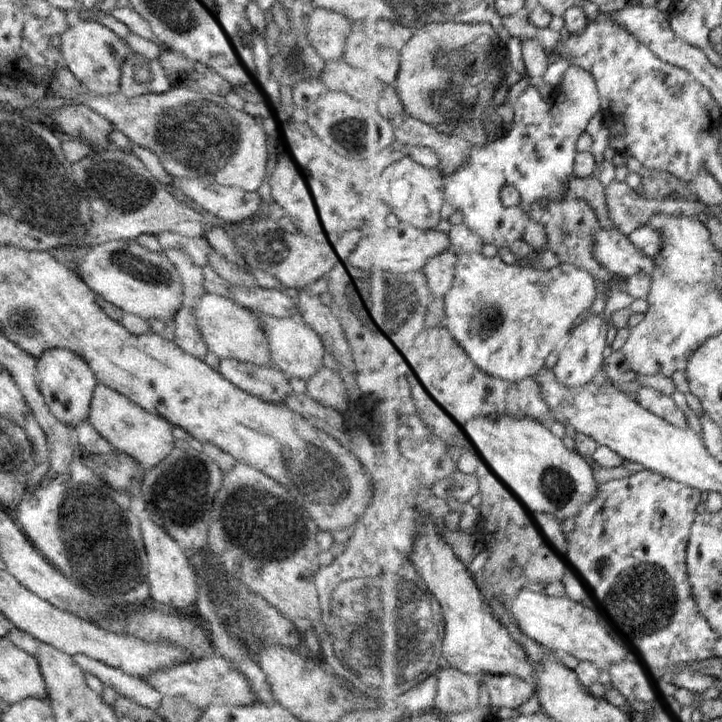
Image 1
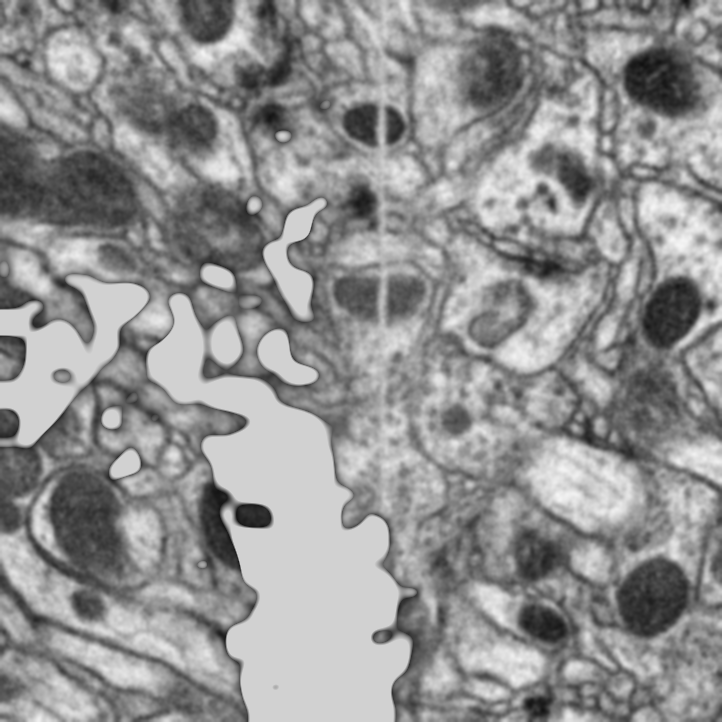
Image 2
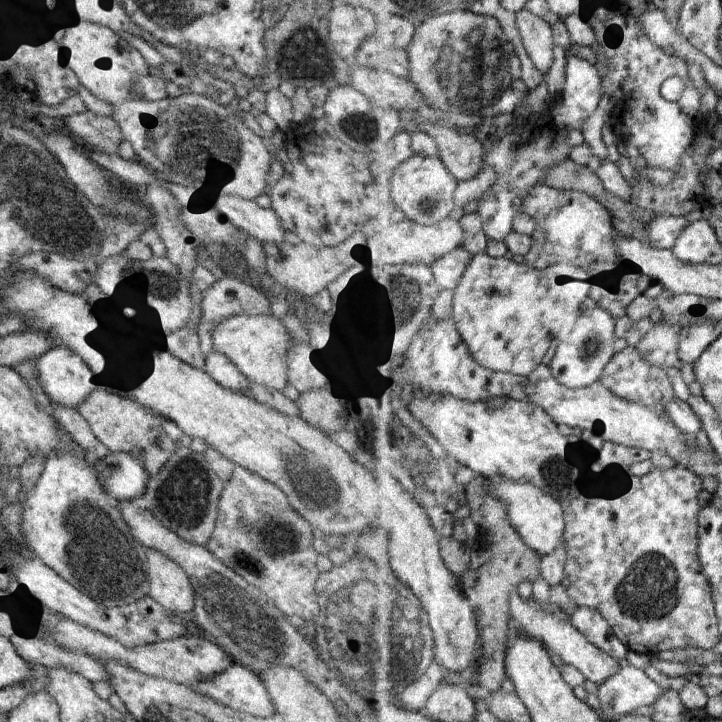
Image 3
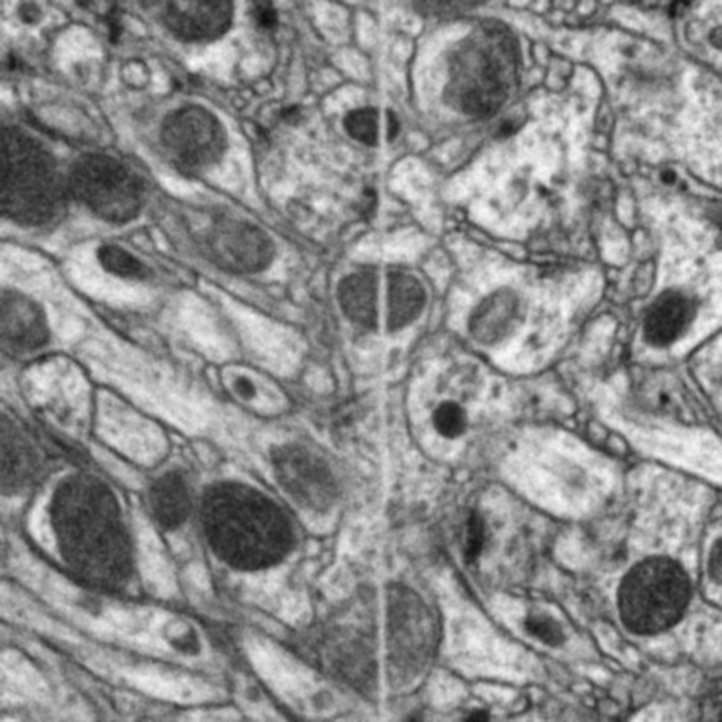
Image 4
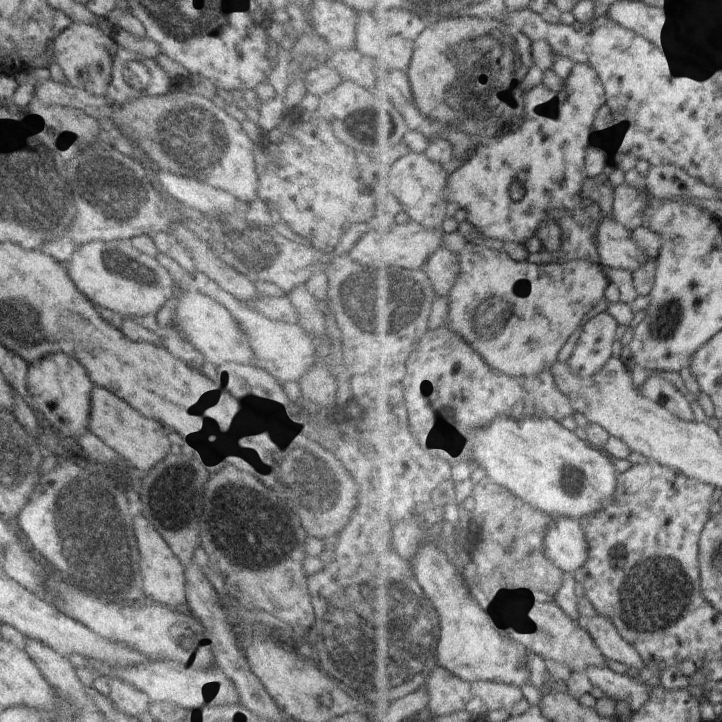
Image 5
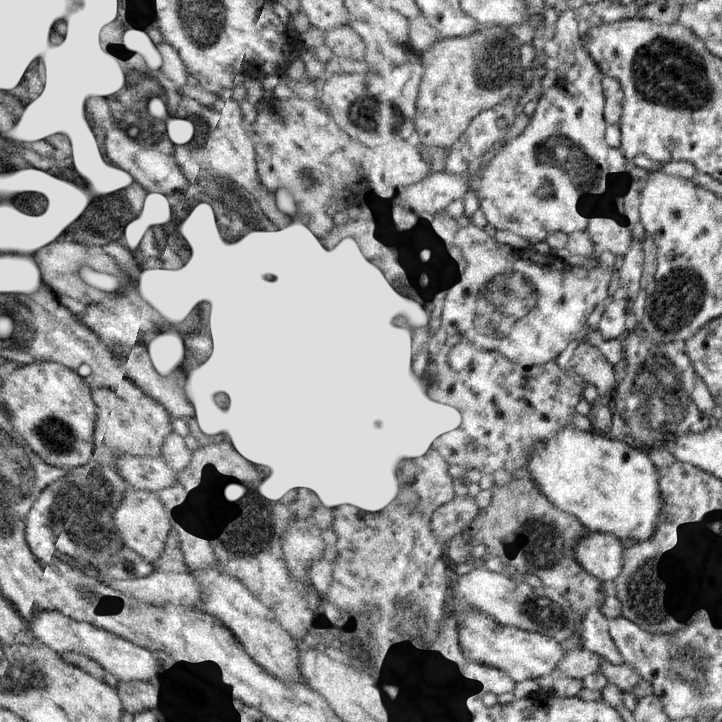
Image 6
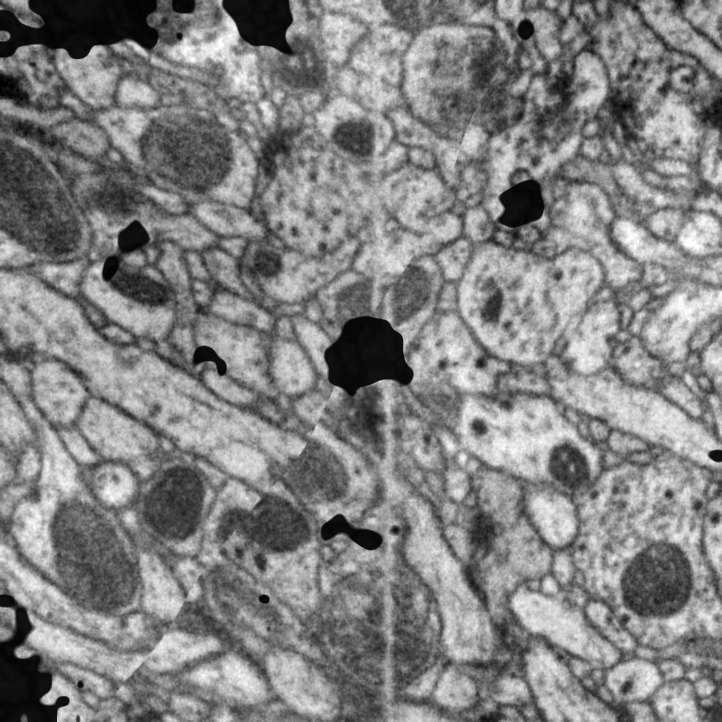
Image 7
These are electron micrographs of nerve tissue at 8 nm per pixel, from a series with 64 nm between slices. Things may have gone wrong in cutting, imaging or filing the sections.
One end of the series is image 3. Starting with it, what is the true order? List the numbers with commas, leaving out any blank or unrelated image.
3, 7, 1, 5, 4, 2, 6

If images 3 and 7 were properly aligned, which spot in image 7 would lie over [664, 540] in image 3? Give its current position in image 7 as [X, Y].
[670, 530]

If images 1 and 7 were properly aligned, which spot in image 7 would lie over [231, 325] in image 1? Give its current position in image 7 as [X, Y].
[219, 339]

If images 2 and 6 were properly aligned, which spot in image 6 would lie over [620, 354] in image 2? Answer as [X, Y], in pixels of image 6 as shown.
[623, 346]

